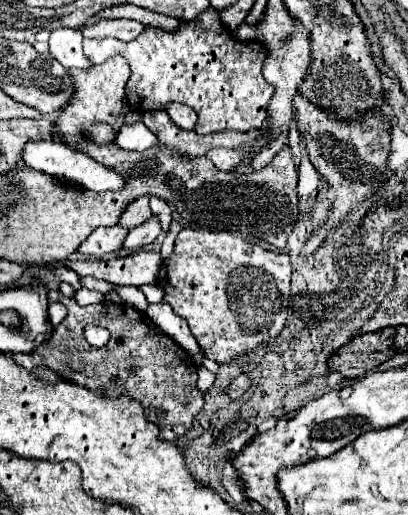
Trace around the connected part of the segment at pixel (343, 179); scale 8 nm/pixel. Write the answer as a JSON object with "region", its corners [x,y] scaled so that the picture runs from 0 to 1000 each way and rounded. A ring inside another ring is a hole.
{"region":[[[740,184],[721,188],[716,208],[721,208],[730,258],[750,266],[750,293],[755,293],[760,317],[789,340],[789,348],[819,367],[819,390],[814,390],[809,417],[794,429],[794,437],[779,445],[779,452],[770,452],[760,460],[760,468],[750,468],[750,476],[745,476],[745,491],[750,491],[750,483],[755,487],[775,483],[784,476],[789,460],[799,456],[799,449],[824,441],[833,433],[833,425],[868,398],[887,394],[912,375],[931,371],[961,340],[956,340],[956,332],[951,332],[951,340],[926,340],[926,320],[863,320],[863,247],[853,247],[853,239],[824,239],[824,231],[814,231],[814,223],[799,223],[799,216],[775,212]],[[838,398],[853,398],[853,402],[838,402]]]}

